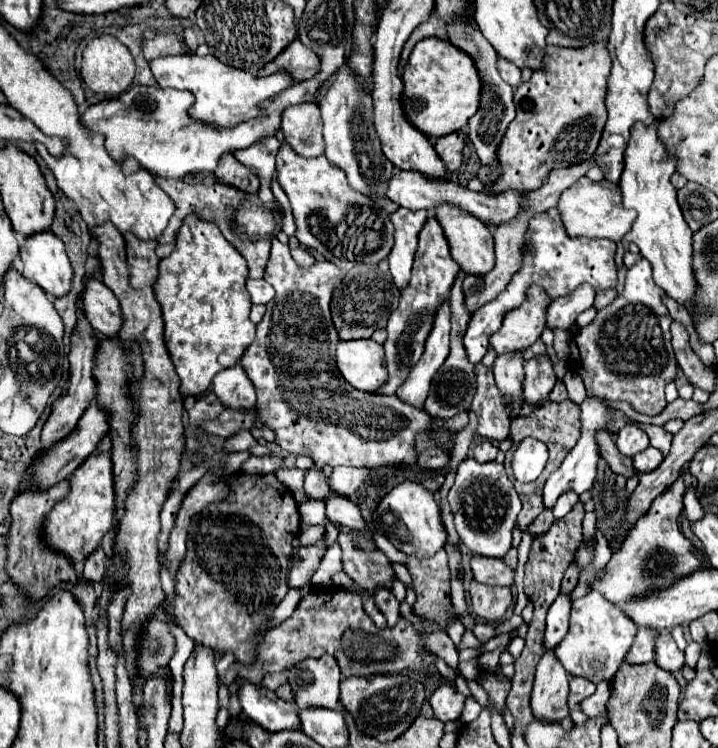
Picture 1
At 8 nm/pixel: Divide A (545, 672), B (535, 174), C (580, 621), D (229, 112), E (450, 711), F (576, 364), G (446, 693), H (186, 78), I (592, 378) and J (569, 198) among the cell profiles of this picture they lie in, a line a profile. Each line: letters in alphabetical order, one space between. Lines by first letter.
A
B
C
D H
E G
F I
J

